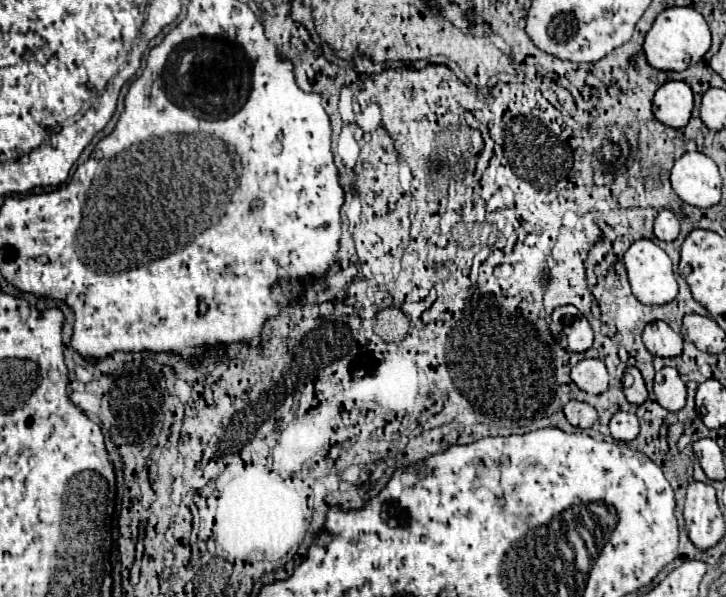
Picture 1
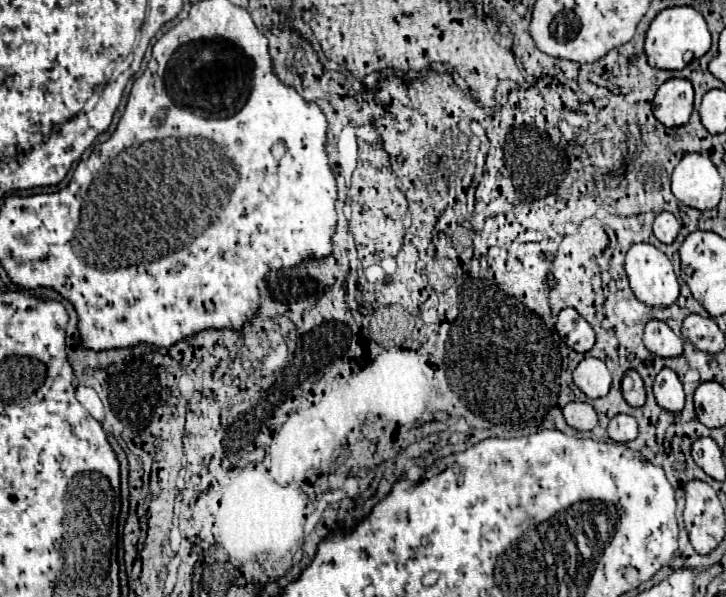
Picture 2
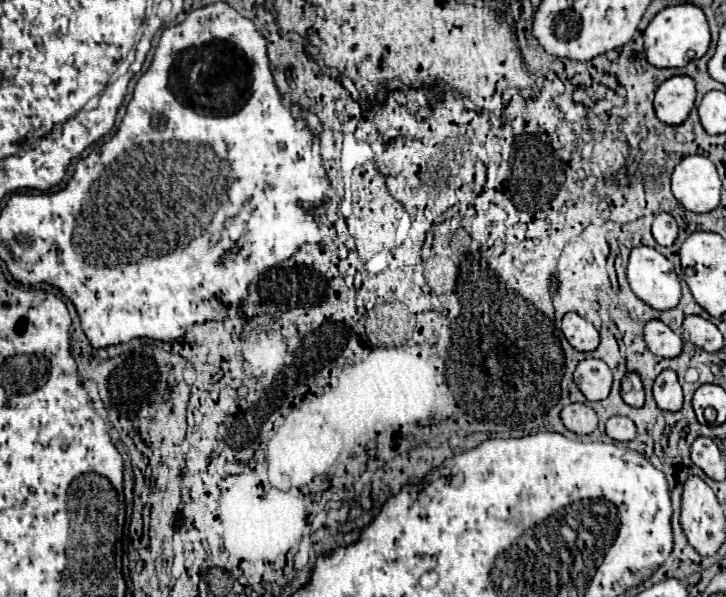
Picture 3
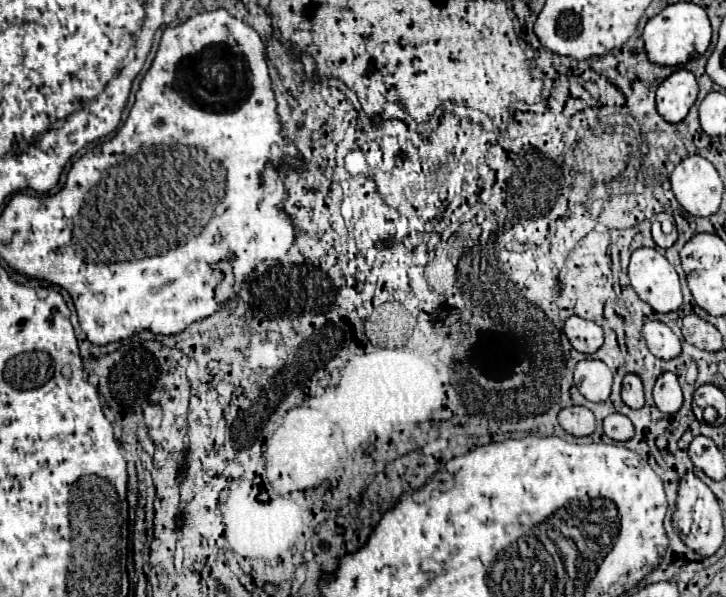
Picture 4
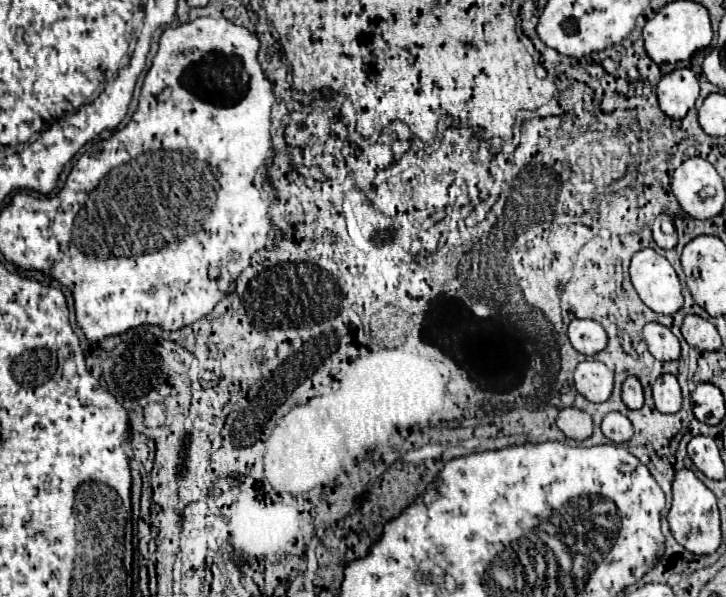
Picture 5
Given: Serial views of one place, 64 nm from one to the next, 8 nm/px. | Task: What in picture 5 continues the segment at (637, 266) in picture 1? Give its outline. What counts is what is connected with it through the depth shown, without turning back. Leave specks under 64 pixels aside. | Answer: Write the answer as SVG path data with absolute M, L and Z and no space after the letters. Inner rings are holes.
M646 248L632 256L630 278L640 300L658 314L678 312L684 304L680 280L670 262Z

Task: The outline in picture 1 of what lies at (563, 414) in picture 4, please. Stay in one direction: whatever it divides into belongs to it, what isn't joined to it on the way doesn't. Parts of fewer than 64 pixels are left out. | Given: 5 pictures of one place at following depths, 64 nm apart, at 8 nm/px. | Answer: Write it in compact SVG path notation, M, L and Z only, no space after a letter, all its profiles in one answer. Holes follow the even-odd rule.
M570 400L564 406L564 414L566 414L566 420L576 428L590 428L598 420L596 410L590 404L578 402L578 400Z

